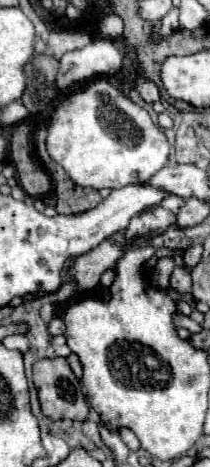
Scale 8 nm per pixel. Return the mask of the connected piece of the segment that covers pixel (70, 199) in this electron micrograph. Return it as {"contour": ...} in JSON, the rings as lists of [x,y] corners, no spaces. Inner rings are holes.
{"contour":[[[40,129],[36,133],[36,149],[44,167],[52,175],[54,191],[56,191],[56,211],[60,215],[76,215],[92,209],[98,205],[98,193],[94,189],[84,189],[74,185],[70,179],[64,177],[64,169],[54,163],[46,151],[46,129]]]}

